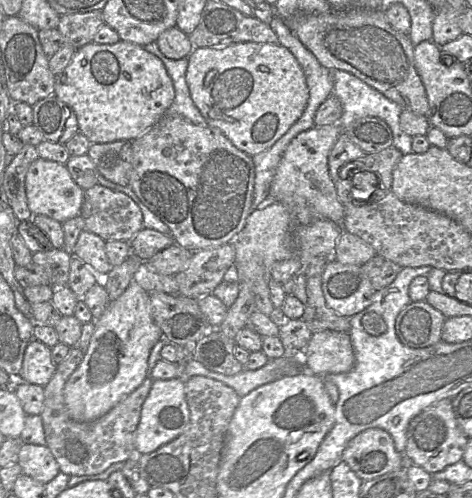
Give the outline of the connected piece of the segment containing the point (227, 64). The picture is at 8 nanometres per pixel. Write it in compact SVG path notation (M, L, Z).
M238 42L194 48L187 59L186 82L191 98L206 124L217 128L235 147L250 156L270 148L306 108L309 91L305 74L292 52L279 43Z

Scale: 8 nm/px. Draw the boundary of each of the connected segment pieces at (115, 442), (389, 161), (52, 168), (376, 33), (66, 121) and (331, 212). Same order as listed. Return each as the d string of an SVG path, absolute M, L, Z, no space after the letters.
M71 347L67 357L56 366L50 381L44 386L42 418L46 445L56 459L60 472L68 476L95 475L104 472L116 462L134 457L136 430L141 408L147 398L153 379L147 376L133 392L116 404L102 417L91 422L77 422L67 411L64 387L70 375L84 358L85 351Z
M394 146L380 152L367 154L363 158L346 164L340 172L340 178L354 177L356 173L374 173L378 183L374 193L365 200L366 204L374 203L391 191L393 183L393 170L402 158L403 154Z
M37 158L27 170L25 187L32 215L44 215L63 223L81 214L85 190L72 179L65 164Z
M354 8L323 14L294 14L286 23L326 69L349 72L402 109L427 115L429 104L424 84L415 67L415 46L407 34L390 25L382 9Z
M55 95L33 105L33 126L43 135L45 141L65 144L78 129L75 113Z
M315 125L299 133L288 145L276 169L270 186L269 199L282 201L285 196L297 194L307 200L318 217L342 225L345 208L337 196L335 183L330 176L328 167L330 151L341 132L338 125Z

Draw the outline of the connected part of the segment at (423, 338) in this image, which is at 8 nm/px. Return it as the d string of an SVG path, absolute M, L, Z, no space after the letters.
M411 302L397 316L396 335L410 348L425 348L440 342L446 317L429 303Z

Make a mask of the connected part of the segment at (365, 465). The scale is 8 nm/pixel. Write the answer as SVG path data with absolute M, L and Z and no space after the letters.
M370 428L352 438L341 461L363 481L372 480L403 465L402 453L395 449L390 434L381 428Z

